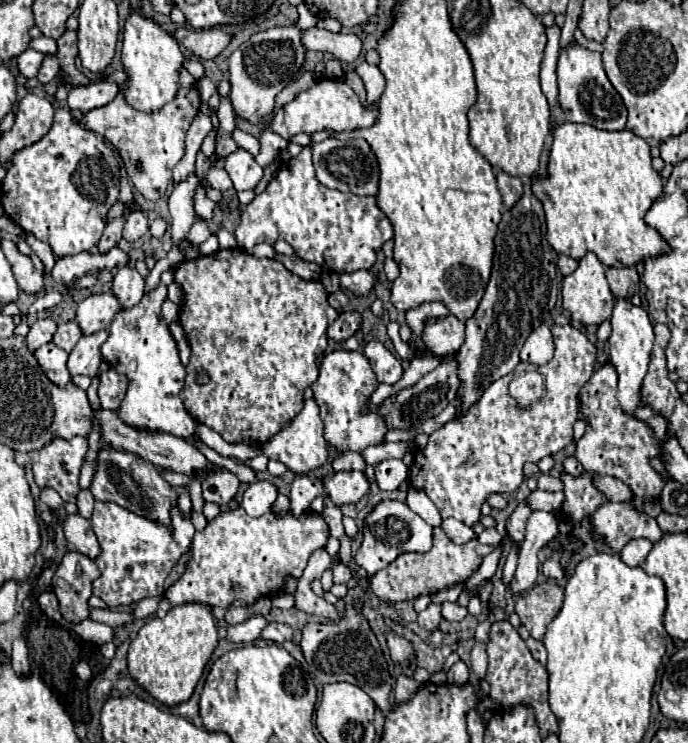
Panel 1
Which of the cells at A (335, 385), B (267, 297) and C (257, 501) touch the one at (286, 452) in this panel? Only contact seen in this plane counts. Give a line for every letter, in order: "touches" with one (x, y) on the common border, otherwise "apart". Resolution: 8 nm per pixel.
A: touches (321, 420)
B: touches (285, 425)
C: apart

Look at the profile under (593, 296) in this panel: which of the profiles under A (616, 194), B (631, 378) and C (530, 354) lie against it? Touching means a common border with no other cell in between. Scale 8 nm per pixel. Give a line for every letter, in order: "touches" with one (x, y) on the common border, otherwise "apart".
A: touches (596, 255)
B: touches (612, 308)
C: apart

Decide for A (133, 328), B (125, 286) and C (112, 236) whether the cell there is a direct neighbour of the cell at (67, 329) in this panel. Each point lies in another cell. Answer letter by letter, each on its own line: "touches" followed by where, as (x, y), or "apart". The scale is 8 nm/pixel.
A: apart
B: apart
C: apart

